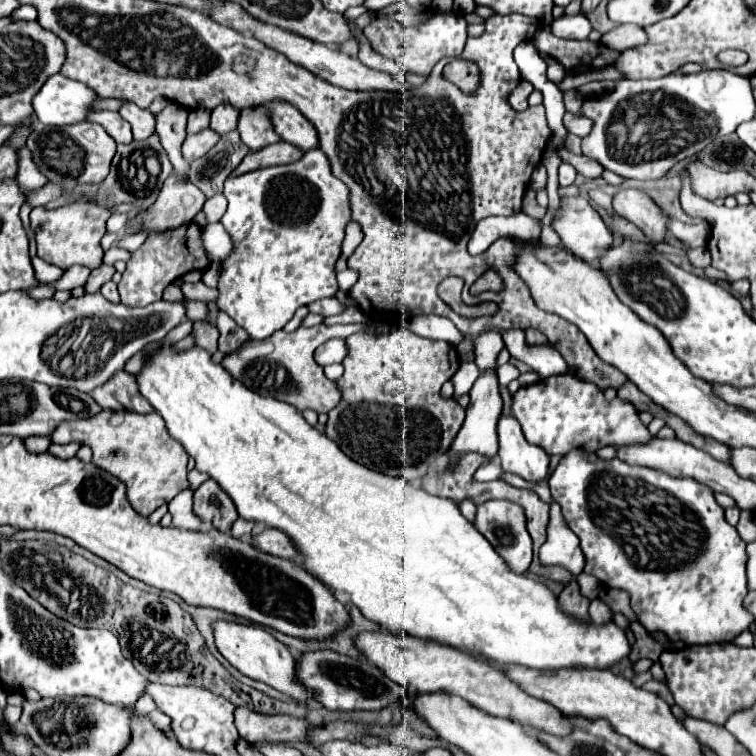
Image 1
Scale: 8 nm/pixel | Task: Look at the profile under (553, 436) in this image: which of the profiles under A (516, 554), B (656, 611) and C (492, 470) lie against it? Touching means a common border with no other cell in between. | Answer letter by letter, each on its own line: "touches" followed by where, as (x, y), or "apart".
A: apart
B: touches (579, 449)
C: apart

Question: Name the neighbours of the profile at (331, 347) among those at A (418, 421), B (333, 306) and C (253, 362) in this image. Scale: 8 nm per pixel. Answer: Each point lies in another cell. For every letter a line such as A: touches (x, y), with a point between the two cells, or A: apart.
A: touches (347, 349)
B: apart
C: touches (319, 346)

